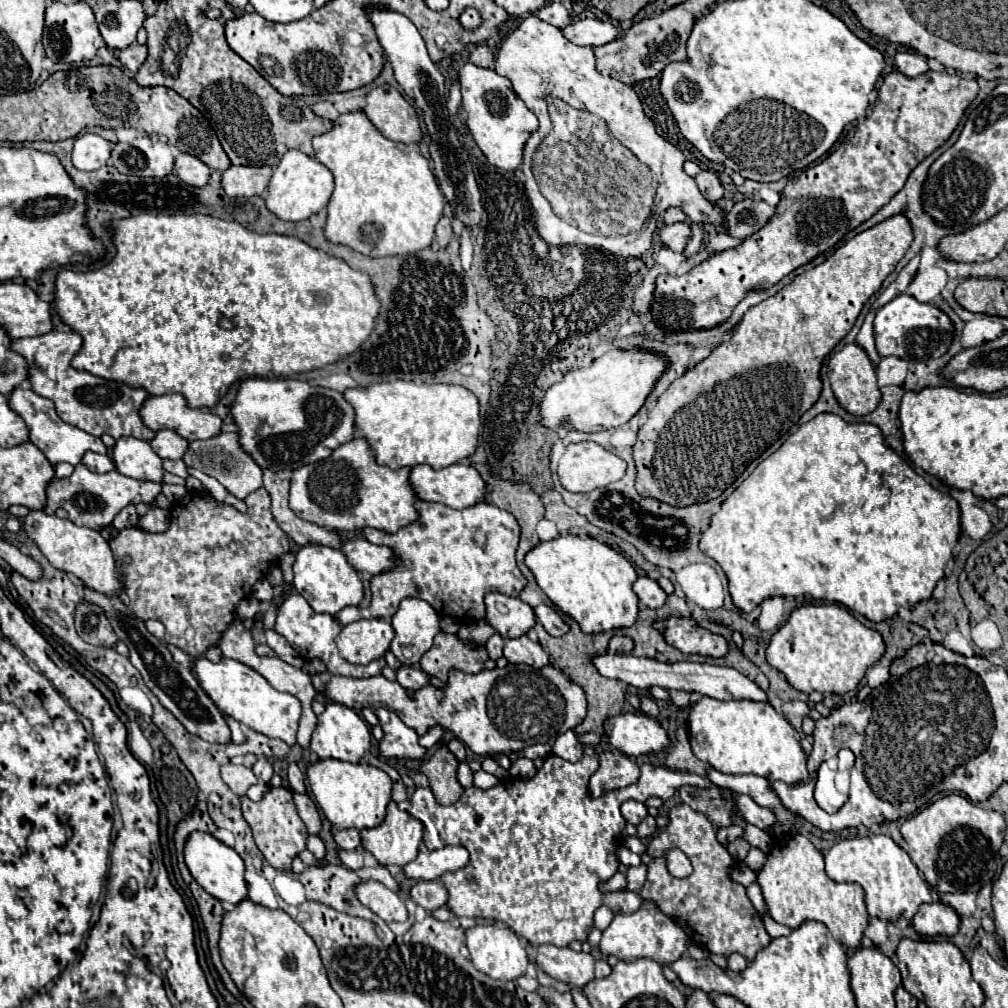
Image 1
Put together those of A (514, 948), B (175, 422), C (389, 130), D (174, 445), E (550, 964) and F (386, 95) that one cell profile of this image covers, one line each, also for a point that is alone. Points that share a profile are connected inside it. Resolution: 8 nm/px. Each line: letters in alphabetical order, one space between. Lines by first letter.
A
B
C F
D
E

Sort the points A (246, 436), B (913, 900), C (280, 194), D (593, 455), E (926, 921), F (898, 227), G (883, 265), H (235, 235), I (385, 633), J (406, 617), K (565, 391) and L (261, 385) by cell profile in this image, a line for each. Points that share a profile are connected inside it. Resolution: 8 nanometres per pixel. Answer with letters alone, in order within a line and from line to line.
A L
B
C
D
E
F G
H
I
J
K

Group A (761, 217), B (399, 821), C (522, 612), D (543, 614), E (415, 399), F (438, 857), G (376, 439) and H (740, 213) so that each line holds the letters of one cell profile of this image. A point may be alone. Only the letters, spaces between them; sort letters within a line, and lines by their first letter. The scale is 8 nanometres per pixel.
A H
B
C
D
E G
F

